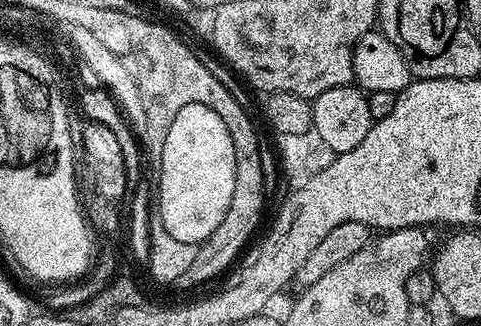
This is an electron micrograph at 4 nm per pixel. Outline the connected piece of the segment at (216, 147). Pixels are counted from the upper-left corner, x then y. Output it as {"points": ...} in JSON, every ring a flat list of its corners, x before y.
{"points":[[189,104,175,114,165,136,164,151,157,171,157,218,168,239,187,245,202,244,225,220,229,200,233,200,235,153,225,120,205,108,205,104]]}

